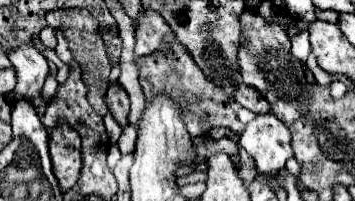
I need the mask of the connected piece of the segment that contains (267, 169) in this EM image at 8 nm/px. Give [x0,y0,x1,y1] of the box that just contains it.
[240,114,294,174]

